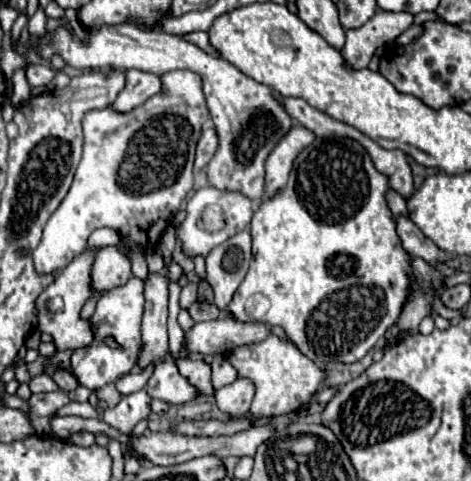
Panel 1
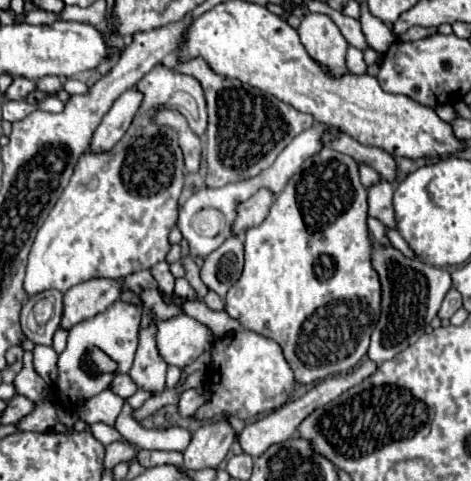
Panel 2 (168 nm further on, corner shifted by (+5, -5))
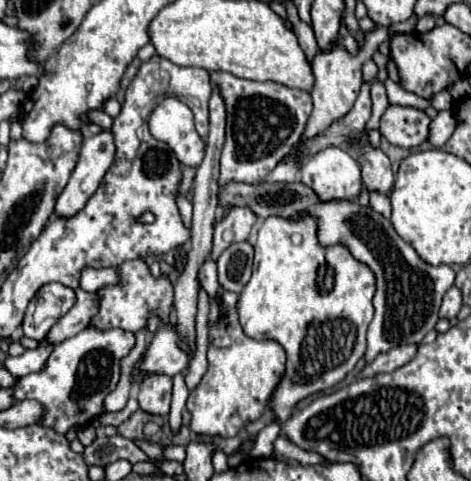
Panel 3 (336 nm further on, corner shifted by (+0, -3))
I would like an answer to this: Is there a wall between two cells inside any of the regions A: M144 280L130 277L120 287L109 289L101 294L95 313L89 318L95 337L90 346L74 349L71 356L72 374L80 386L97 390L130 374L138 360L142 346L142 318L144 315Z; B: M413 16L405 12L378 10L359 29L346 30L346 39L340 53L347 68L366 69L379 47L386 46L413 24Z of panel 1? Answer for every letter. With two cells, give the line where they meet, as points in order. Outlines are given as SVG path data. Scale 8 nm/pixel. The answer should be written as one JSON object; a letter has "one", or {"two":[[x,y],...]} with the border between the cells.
{"A":"one","B":"one"}

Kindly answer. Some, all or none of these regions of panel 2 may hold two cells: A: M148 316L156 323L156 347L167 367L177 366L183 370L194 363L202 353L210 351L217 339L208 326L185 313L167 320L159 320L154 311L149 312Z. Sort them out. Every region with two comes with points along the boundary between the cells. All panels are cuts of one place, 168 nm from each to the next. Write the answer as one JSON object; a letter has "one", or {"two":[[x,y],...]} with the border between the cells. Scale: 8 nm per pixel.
{"A":"one"}

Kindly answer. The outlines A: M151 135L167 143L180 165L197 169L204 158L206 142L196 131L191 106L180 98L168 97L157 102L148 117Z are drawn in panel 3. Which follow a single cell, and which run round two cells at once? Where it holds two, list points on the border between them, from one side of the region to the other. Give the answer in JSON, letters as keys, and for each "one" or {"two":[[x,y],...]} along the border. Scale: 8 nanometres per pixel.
{"A":"one"}

